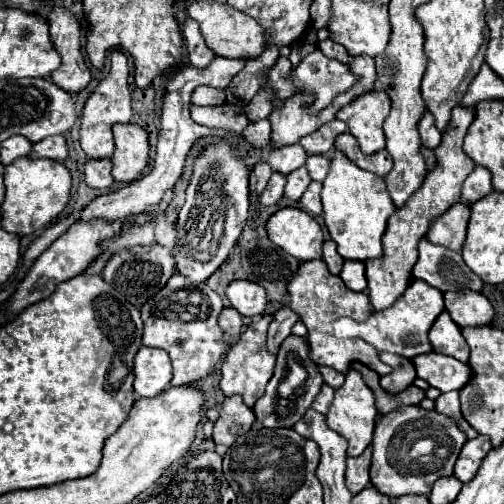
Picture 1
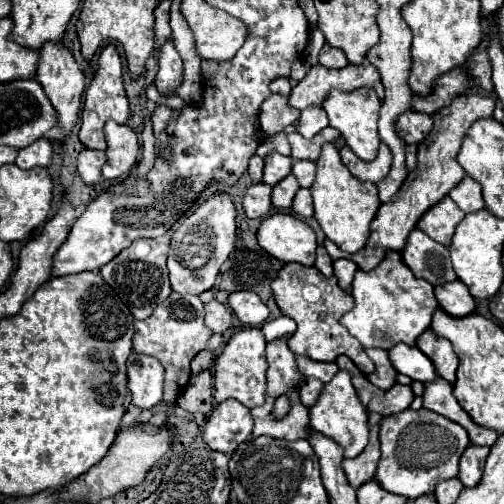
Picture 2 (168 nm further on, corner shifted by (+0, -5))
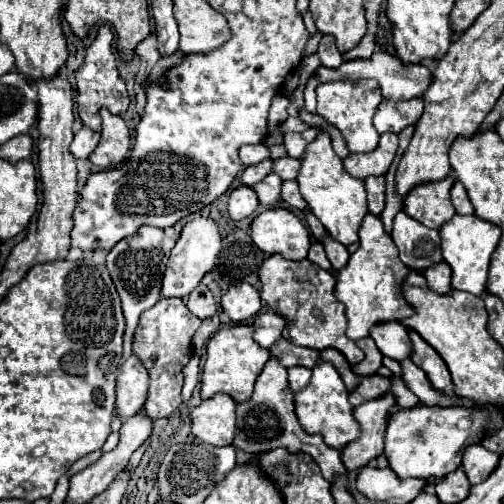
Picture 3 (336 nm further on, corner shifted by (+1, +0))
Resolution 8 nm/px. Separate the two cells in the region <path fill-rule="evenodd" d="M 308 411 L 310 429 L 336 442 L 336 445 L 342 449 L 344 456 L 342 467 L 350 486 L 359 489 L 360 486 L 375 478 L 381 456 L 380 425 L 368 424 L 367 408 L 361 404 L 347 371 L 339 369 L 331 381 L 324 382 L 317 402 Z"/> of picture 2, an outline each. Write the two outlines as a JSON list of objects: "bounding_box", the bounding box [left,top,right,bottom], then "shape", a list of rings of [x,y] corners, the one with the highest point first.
[{"bounding_box":[309,370,369,459],"shape":[[[338,370],[331,381],[324,382],[317,402],[309,409],[310,429],[322,434],[340,446],[344,459],[355,458],[363,453],[369,439],[368,411],[361,404],[360,397],[352,385],[351,376],[345,370]]]},{"bounding_box":[342,424,381,489],"shape":[[[368,424],[368,426],[370,431],[369,439],[367,446],[363,449],[363,453],[358,454],[355,458],[344,459],[342,463],[345,477],[354,489],[359,489],[360,486],[375,478],[381,456],[380,425]]]}]

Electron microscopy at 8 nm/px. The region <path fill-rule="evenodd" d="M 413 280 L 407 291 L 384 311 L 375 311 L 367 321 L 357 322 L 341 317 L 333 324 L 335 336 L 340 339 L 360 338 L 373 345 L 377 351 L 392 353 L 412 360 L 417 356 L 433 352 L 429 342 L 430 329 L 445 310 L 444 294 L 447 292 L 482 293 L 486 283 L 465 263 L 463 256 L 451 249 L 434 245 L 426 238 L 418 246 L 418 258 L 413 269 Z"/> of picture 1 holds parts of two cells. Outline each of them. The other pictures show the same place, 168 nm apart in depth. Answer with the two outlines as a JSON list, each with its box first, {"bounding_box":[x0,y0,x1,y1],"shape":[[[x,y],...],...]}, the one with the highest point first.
[{"bounding_box":[413,238,486,293],"shape":[[[426,238],[418,246],[413,278],[447,292],[482,293],[486,283],[465,263],[463,256],[451,249],[434,245]]]},{"bounding_box":[333,279,445,360],"shape":[[[413,279],[407,291],[384,311],[375,311],[367,321],[357,322],[351,318],[341,317],[333,324],[335,336],[340,339],[360,338],[373,345],[377,351],[392,353],[400,357],[412,360],[417,356],[433,352],[433,346],[429,342],[430,329],[445,310],[444,294],[439,289],[431,287],[426,281]]]}]

